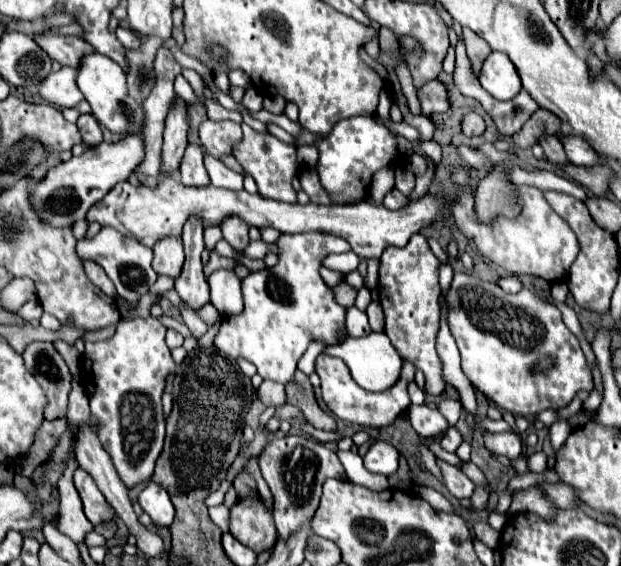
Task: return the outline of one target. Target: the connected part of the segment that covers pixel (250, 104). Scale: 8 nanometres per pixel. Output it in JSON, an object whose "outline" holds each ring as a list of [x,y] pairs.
{"outline":[[[252,86],[245,91],[242,104],[249,111],[258,112],[263,108],[263,96]]]}

